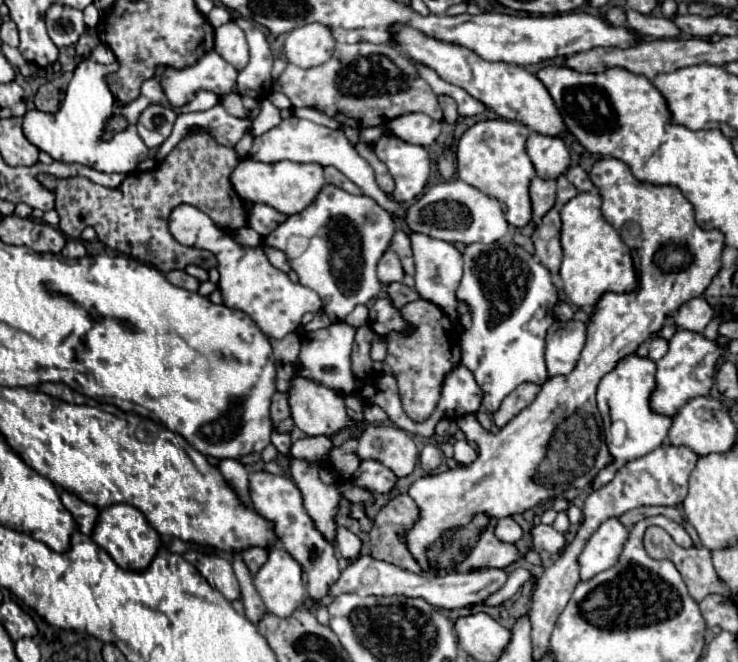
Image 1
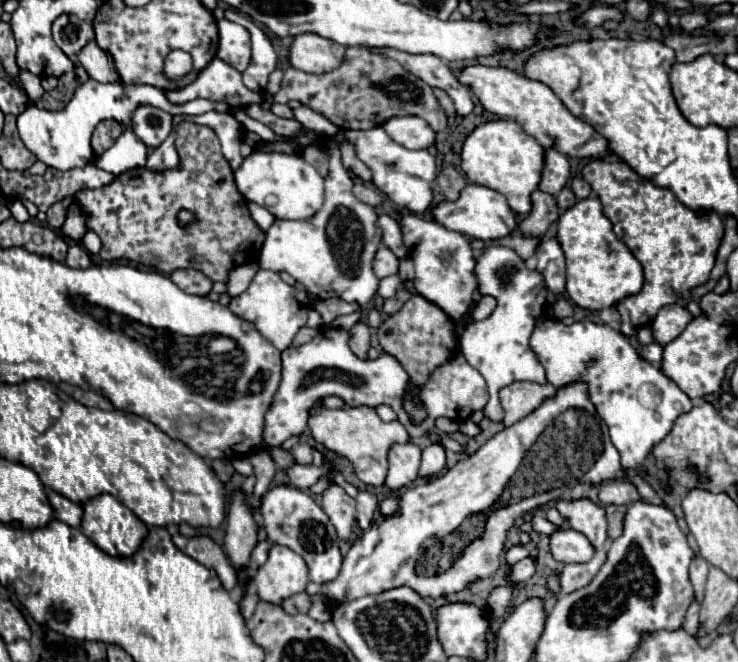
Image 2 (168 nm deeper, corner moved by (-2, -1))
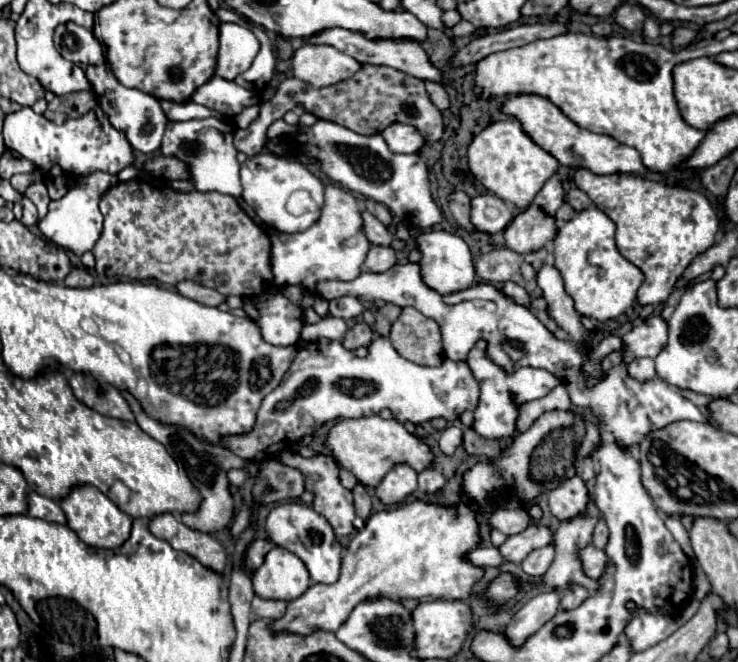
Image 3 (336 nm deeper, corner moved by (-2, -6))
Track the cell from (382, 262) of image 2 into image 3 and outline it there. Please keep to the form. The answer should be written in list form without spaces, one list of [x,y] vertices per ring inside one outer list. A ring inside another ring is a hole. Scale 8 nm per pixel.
[[[370,246],[370,252],[364,262],[364,270],[380,274],[380,272],[386,272],[388,268],[392,268],[394,264],[396,264],[396,252],[392,248]]]

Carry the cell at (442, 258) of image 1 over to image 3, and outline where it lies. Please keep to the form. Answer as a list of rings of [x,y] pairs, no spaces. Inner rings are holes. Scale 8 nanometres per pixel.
[[[430,230],[430,232],[422,232],[416,236],[416,246],[422,254],[422,258],[418,262],[422,280],[432,290],[436,290],[440,294],[452,294],[452,292],[470,288],[474,284],[474,276],[476,276],[474,260],[472,260],[468,244],[460,236],[456,236],[448,230]]]

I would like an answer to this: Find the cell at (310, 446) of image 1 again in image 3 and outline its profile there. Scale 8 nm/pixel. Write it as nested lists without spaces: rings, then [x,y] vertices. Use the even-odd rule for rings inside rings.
[[[282,452],[280,456],[280,462],[286,464],[286,466],[292,466],[296,470],[300,470],[306,478],[306,490],[314,492],[314,502],[312,502],[312,508],[322,514],[330,526],[334,528],[336,536],[348,536],[352,534],[354,526],[352,526],[352,520],[354,520],[354,502],[352,502],[352,492],[346,490],[340,480],[338,480],[338,464],[332,456],[314,456],[314,458],[302,458],[300,454],[294,454],[294,452]]]

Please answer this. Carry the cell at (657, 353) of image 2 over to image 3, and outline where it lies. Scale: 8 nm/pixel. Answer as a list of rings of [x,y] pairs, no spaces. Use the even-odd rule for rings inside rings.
[[[640,358],[640,360],[632,360],[628,364],[628,372],[632,378],[636,380],[652,380],[656,378],[656,370],[654,370],[654,358]]]

